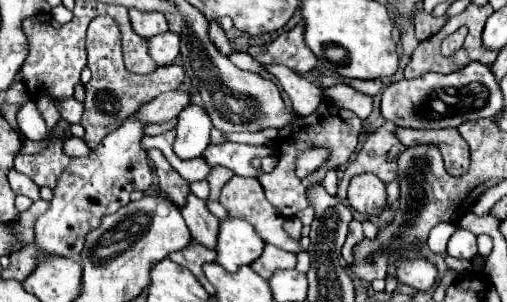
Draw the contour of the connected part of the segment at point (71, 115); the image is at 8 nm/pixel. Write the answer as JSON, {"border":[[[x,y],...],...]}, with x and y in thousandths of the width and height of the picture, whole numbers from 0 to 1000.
{"border":[[[120,325],[120,331],[108,331],[108,351],[120,371],[124,397],[156,411],[160,377],[164,377],[164,344],[156,331],[148,331],[148,325]]]}

